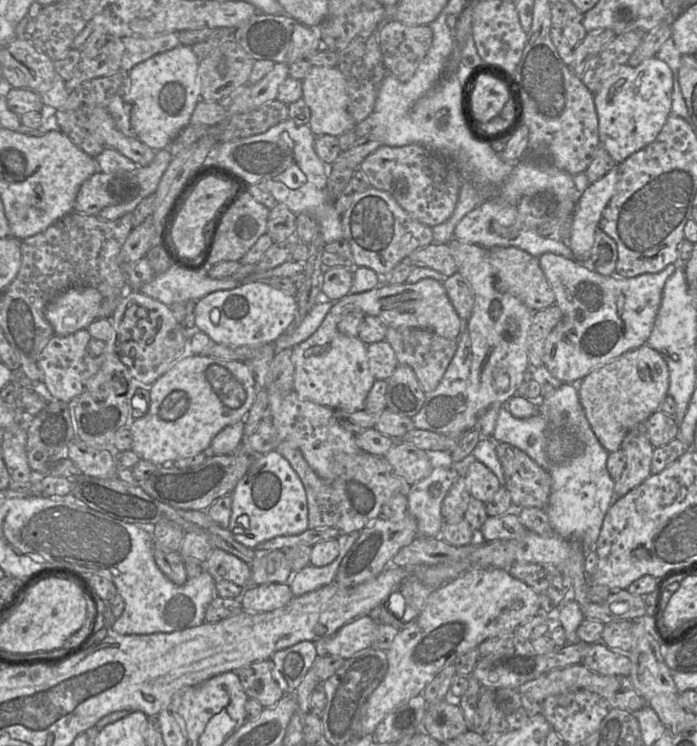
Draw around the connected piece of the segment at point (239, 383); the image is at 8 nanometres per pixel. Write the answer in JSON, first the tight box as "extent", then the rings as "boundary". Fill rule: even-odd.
{"extent":[130,355,257,467],"boundary":[[[205,355],[183,356],[149,387],[148,412],[130,424],[131,450],[141,460],[172,467],[169,463],[203,452],[226,426],[244,421],[257,390],[244,362]]]}

